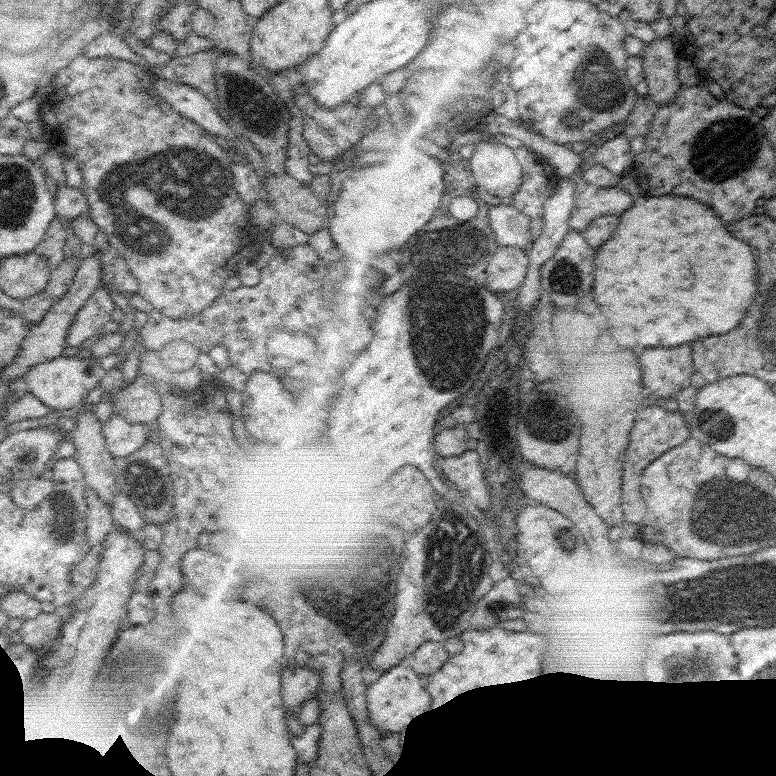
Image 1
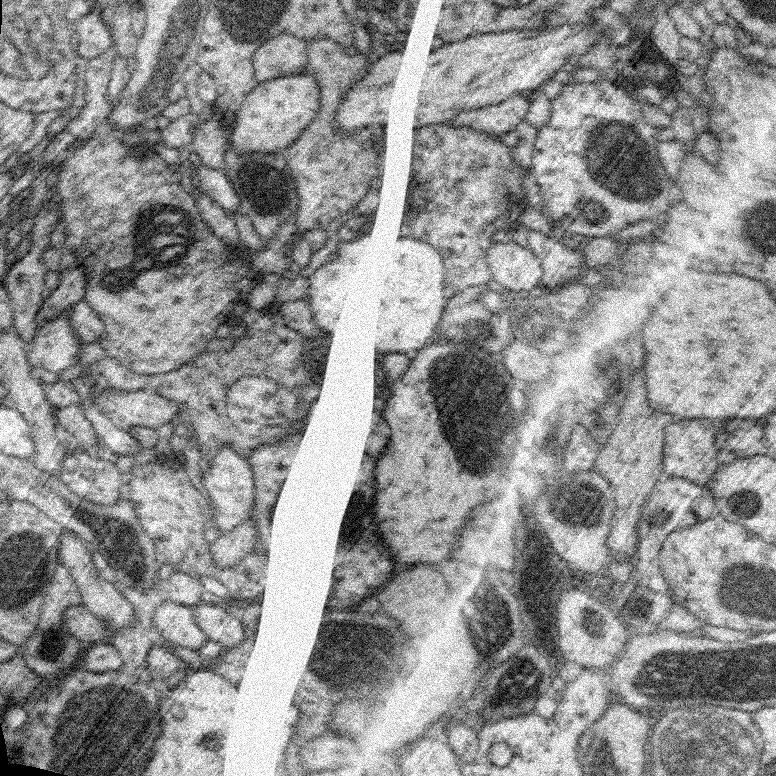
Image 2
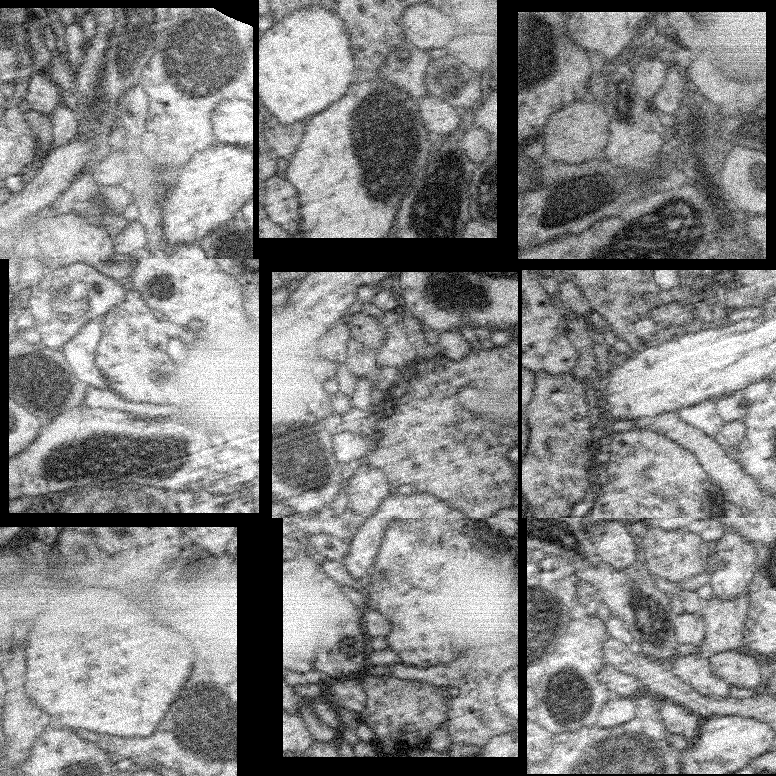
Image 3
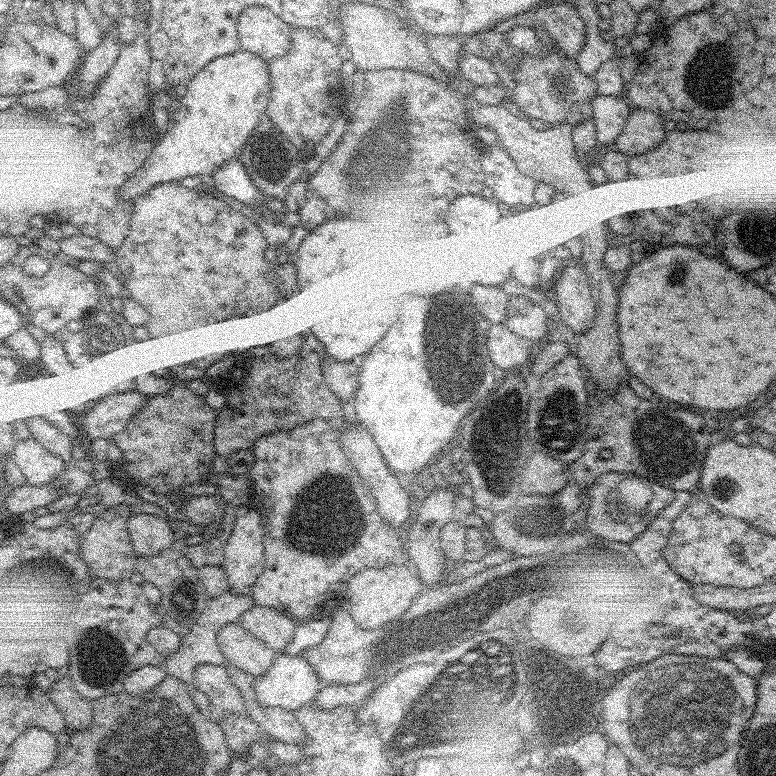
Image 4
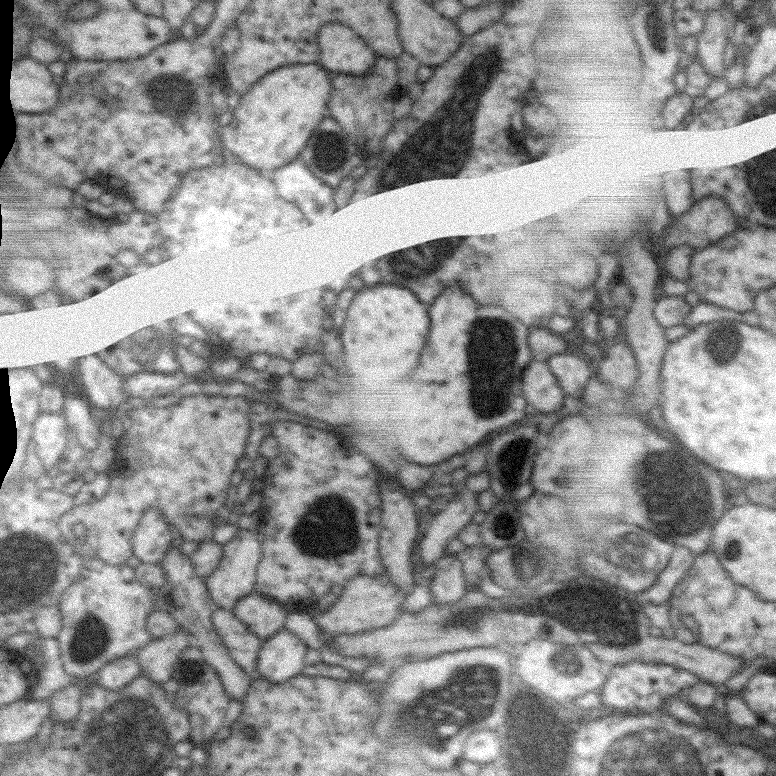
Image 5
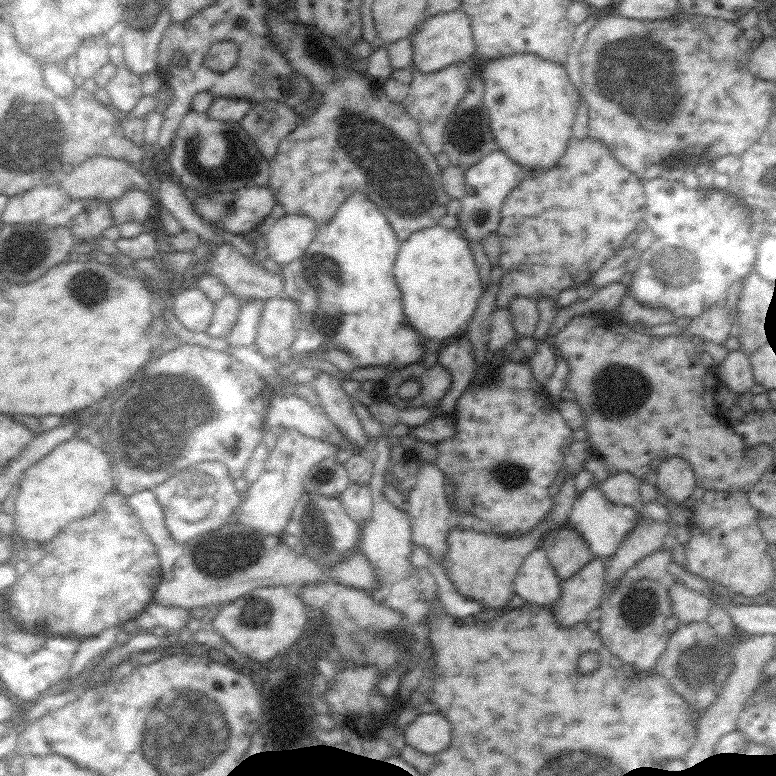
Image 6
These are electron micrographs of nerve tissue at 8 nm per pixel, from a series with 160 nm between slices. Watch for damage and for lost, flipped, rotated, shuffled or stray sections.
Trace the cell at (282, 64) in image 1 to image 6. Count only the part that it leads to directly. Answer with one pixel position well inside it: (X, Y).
(530, 104)

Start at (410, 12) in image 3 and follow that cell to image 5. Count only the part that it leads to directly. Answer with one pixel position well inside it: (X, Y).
(530, 299)

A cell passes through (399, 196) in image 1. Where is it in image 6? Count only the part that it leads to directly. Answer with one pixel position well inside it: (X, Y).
(436, 272)

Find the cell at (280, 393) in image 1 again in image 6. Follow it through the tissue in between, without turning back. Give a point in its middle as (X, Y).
(602, 524)

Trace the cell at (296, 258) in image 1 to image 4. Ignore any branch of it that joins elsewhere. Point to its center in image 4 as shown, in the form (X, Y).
(250, 411)

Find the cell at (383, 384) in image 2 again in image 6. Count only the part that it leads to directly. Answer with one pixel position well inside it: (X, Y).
(456, 355)

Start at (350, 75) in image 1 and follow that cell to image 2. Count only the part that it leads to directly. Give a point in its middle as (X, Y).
(425, 90)

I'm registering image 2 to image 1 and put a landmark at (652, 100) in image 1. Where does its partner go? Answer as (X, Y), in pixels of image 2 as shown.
(687, 200)

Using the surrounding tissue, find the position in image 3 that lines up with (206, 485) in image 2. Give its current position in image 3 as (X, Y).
(718, 533)

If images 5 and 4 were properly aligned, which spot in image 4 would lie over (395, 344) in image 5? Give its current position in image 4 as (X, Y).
(359, 327)

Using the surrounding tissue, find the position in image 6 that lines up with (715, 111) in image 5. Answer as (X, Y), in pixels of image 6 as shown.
(86, 98)

